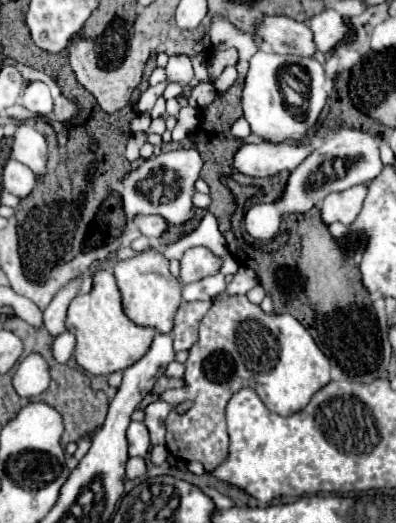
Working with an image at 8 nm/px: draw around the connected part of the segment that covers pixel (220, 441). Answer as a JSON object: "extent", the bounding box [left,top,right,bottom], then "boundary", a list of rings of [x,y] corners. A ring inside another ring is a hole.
{"extent":[160,295,330,473],"boundary":[[[234,295],[222,303],[216,303],[208,309],[206,317],[200,321],[200,339],[190,349],[186,361],[186,375],[182,389],[168,389],[160,395],[172,407],[192,401],[194,405],[186,413],[170,411],[166,419],[166,447],[168,451],[182,461],[200,461],[206,473],[212,473],[218,465],[228,459],[230,437],[226,431],[226,405],[234,393],[244,387],[252,387],[264,405],[278,415],[294,415],[306,407],[314,393],[330,383],[330,361],[318,349],[312,335],[288,313],[284,315],[266,315],[258,305],[250,303],[246,295]]]}

